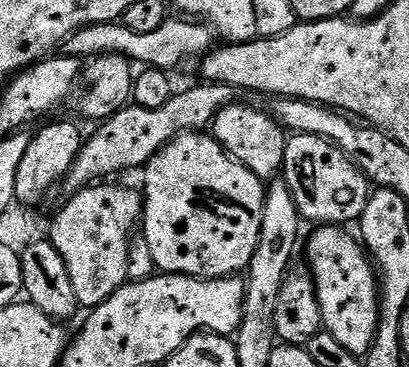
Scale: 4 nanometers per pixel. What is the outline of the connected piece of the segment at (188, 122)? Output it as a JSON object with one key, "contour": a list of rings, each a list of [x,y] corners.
{"contour":[[[200,83],[186,93],[178,92],[164,107],[148,109],[130,104],[118,110],[113,117],[98,124],[93,138],[86,140],[81,146],[75,163],[69,168],[64,179],[63,188],[66,194],[78,193],[80,189],[88,189],[98,179],[109,179],[112,173],[120,169],[137,169],[148,165],[150,159],[161,152],[176,137],[183,133],[205,131],[212,126],[213,120],[223,111],[223,107],[234,104],[238,100],[239,91],[230,85],[210,85]]]}

